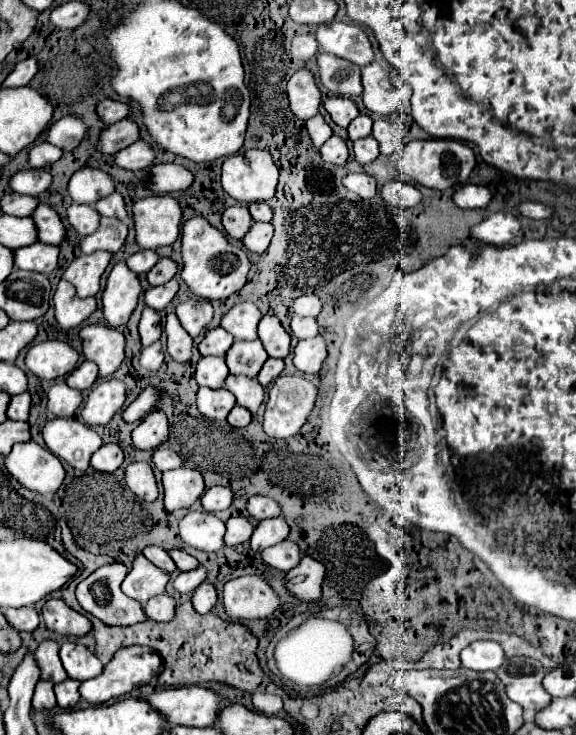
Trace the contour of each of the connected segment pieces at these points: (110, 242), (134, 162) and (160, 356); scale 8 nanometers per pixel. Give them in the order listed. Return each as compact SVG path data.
M100 218L100 228L86 236L80 242L82 254L92 254L96 250L110 250L118 252L128 236L128 226L118 218Z
M138 140L134 142L132 146L120 150L116 156L114 156L114 162L126 170L144 170L148 166L152 166L156 158L156 152L154 148L144 142L144 140Z
M154 342L152 346L146 346L142 350L142 356L140 356L140 364L150 370L150 372L156 372L164 362L164 348L162 348L162 342Z

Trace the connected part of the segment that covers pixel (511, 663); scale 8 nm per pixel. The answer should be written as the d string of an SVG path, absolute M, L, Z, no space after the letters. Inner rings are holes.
M528 656L508 658L496 670L496 676L504 682L508 698L518 702L524 710L530 708L538 712L552 700L552 696L542 686L546 670L536 658Z

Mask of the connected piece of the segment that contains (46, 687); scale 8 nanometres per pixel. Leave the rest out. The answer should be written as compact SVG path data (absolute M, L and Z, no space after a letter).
M38 682L36 684L36 692L34 692L34 700L32 700L32 706L36 712L42 712L42 710L52 710L56 706L56 696L54 696L54 684L52 682Z

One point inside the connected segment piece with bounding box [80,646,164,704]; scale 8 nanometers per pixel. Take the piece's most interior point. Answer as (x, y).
(132, 667)

